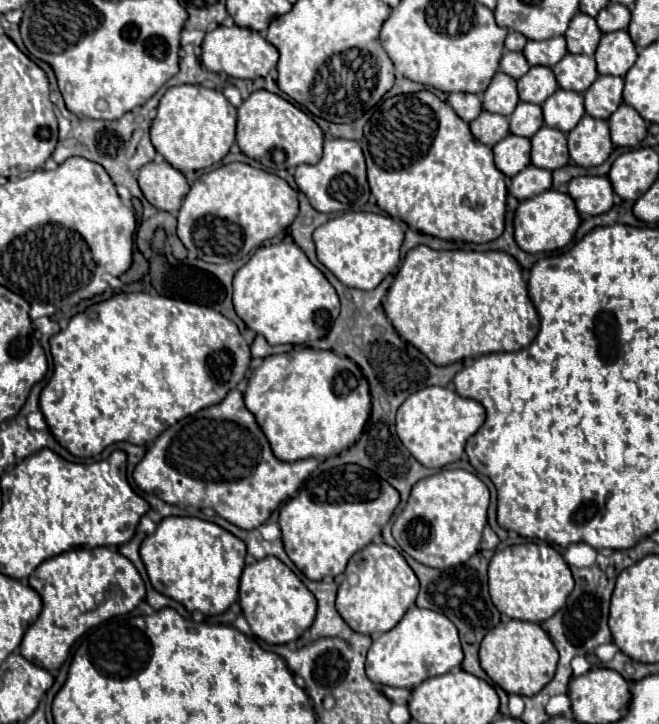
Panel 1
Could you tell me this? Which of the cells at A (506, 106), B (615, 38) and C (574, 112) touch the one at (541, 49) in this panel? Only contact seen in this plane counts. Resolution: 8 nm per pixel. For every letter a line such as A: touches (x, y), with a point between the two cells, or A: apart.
A: apart
B: apart
C: apart

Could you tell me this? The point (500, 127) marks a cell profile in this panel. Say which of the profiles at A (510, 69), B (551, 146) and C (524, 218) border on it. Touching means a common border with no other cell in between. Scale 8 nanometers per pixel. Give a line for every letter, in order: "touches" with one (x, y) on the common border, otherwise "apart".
A: apart
B: apart
C: apart

